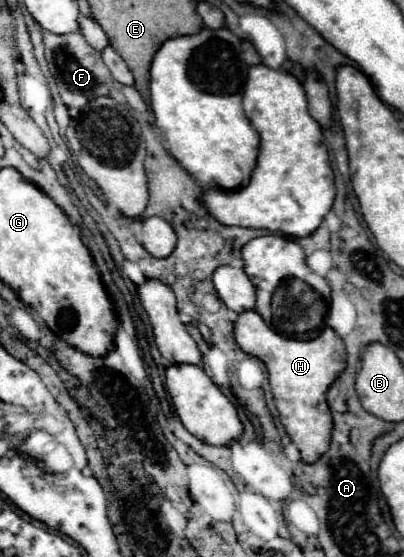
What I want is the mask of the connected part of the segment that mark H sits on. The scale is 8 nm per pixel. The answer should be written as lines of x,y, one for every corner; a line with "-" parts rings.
249,309
243,311
235,321
235,339
245,353
265,363
275,407
281,415
279,419
291,441
299,447
303,462
315,463
319,455
327,451
331,439
333,421
325,393
335,381
337,373
341,373
345,367
347,351
341,337
331,327
325,327
321,335
309,341
289,338
268,325
257,311

